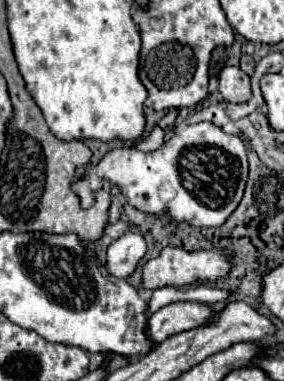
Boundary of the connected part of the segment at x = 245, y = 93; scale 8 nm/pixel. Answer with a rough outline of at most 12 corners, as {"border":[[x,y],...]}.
{"border":[[225,66],[219,92],[227,102],[251,98],[249,76],[239,66]]}

